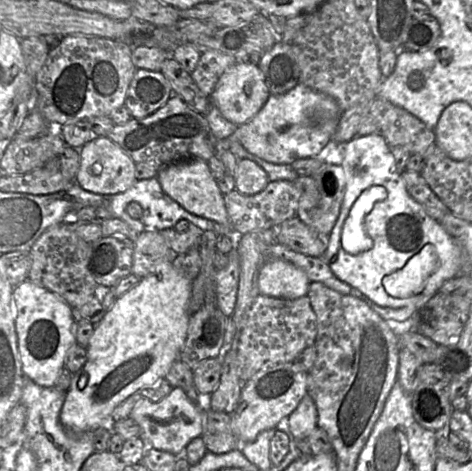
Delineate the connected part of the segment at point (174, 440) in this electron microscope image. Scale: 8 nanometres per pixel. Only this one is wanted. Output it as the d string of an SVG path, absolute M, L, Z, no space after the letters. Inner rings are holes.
M172 388L171 392L159 402L140 398L128 418L133 419L141 429L141 439L147 448L181 455L188 443L202 435L203 410L187 397L182 388Z

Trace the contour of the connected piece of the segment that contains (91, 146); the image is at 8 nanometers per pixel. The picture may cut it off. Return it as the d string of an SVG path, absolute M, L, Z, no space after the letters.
M97 136L80 148L80 166L74 182L91 193L119 194L137 181L135 165L136 163L116 142L107 136Z

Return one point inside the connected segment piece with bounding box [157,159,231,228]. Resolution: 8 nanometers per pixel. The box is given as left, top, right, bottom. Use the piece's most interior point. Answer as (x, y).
(190, 183)

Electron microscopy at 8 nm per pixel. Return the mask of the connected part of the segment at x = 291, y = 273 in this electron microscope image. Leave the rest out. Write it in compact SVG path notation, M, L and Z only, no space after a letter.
M269 259L259 269L258 289L263 296L297 299L307 295L309 285L302 269L281 259Z

